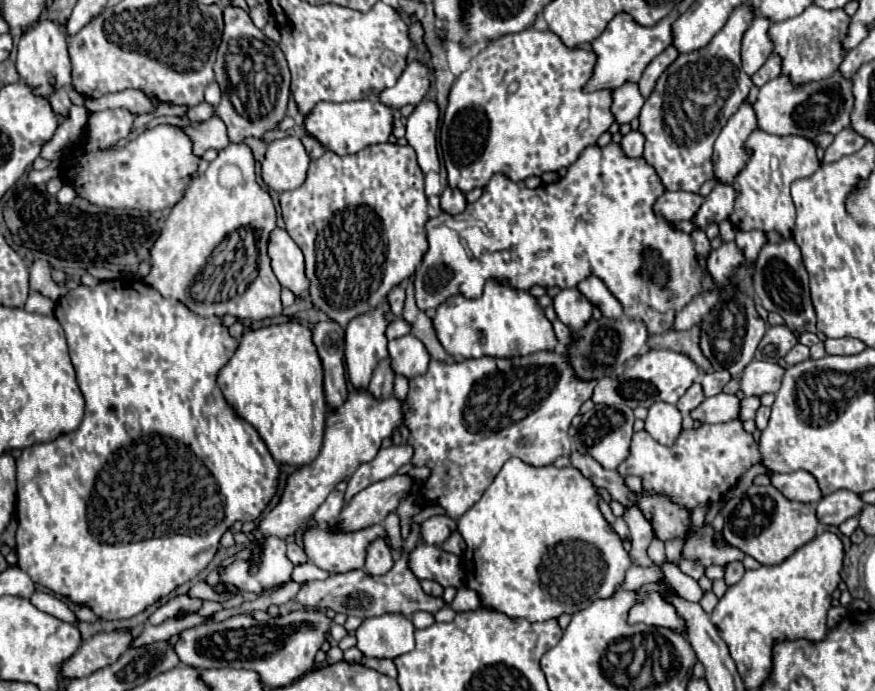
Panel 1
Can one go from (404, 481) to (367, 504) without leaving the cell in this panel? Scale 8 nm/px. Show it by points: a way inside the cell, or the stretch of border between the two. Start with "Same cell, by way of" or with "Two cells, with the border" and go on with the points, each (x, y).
Same cell, by way of (385, 490)

